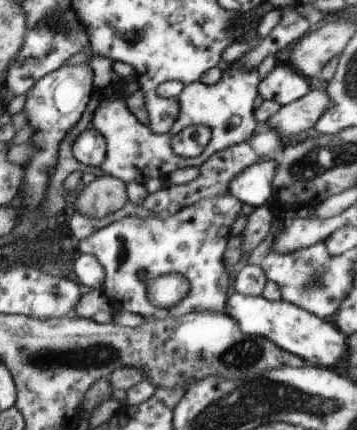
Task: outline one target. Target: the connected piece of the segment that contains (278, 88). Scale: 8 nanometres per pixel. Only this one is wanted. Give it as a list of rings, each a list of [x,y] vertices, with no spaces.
[[[282,59],[259,81],[258,91],[263,101],[284,106],[302,98],[310,88],[304,78]]]

